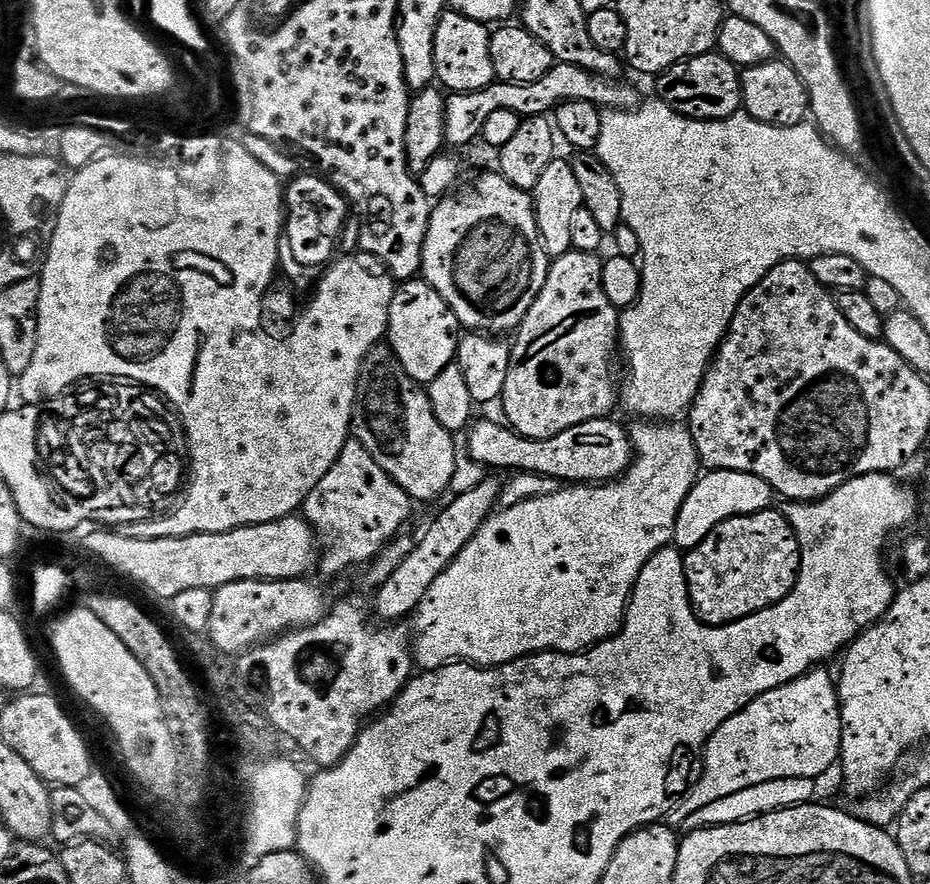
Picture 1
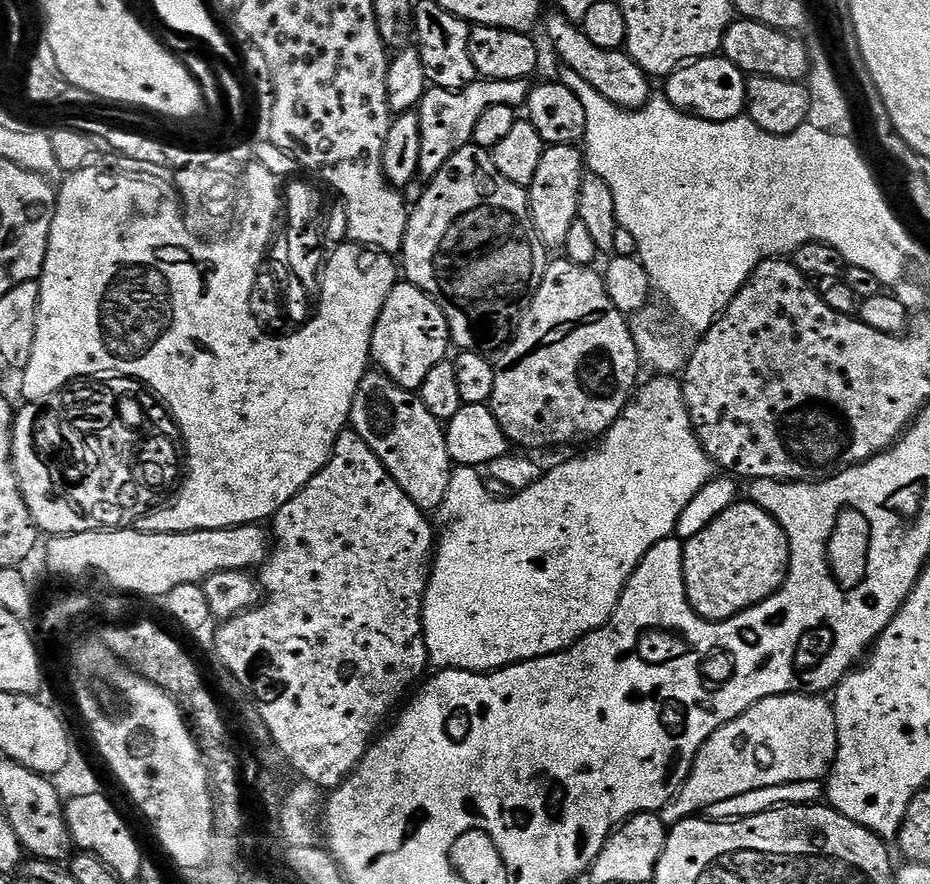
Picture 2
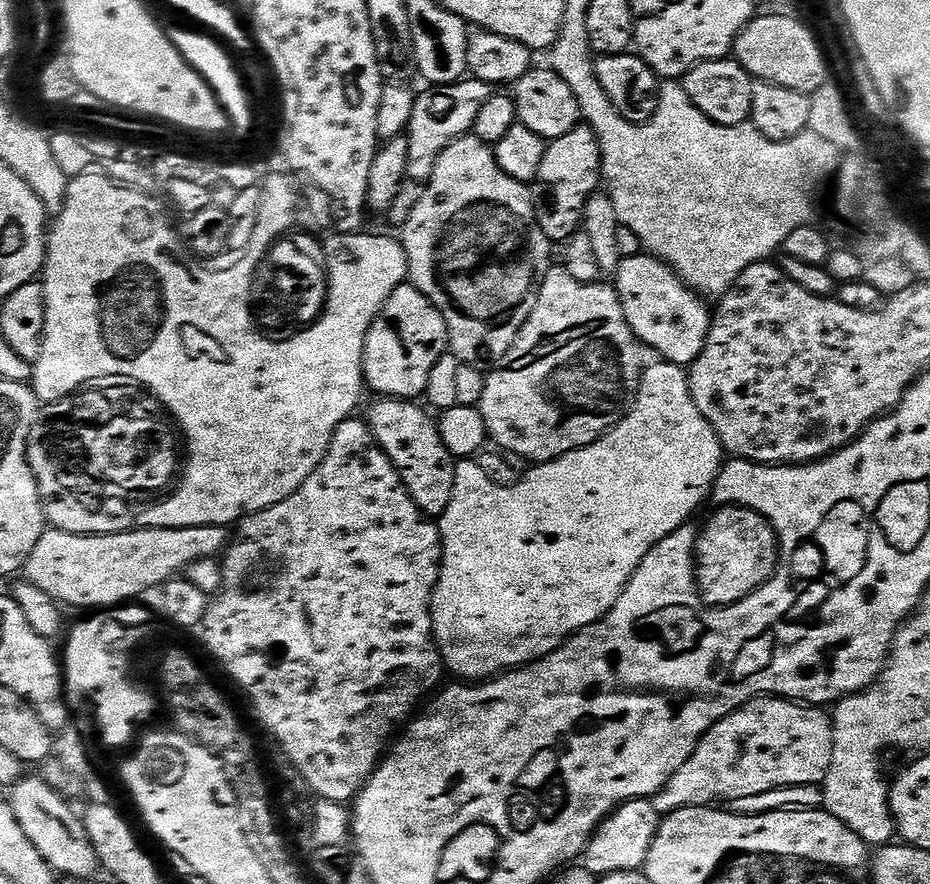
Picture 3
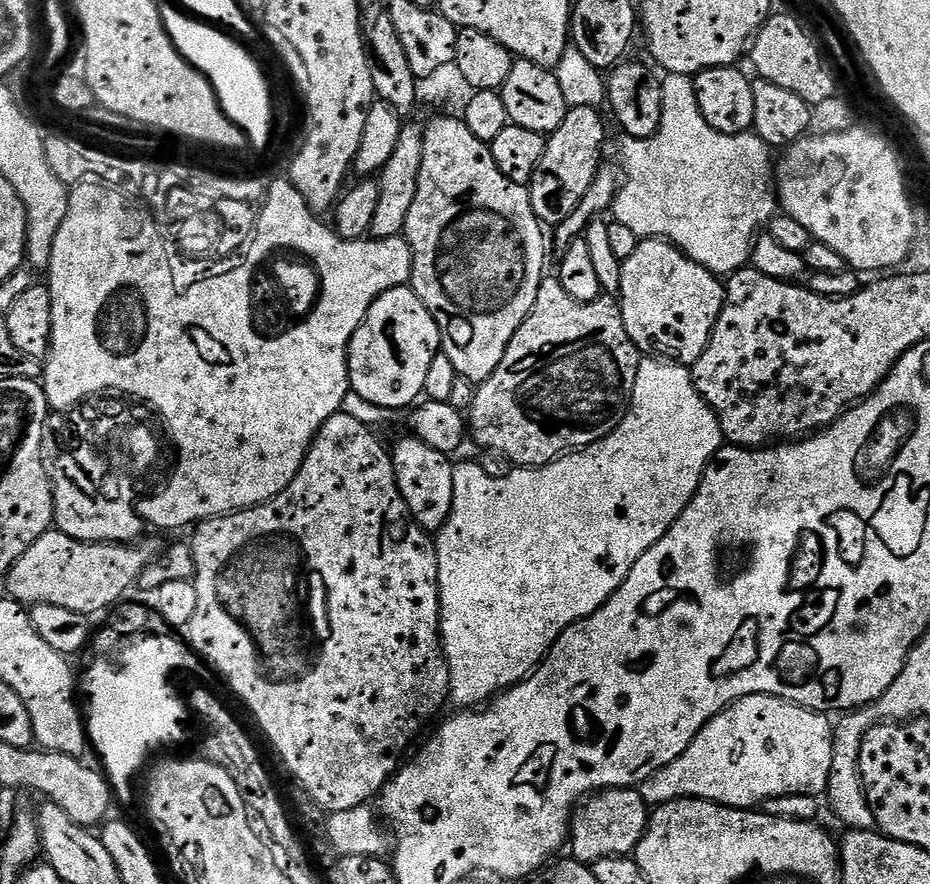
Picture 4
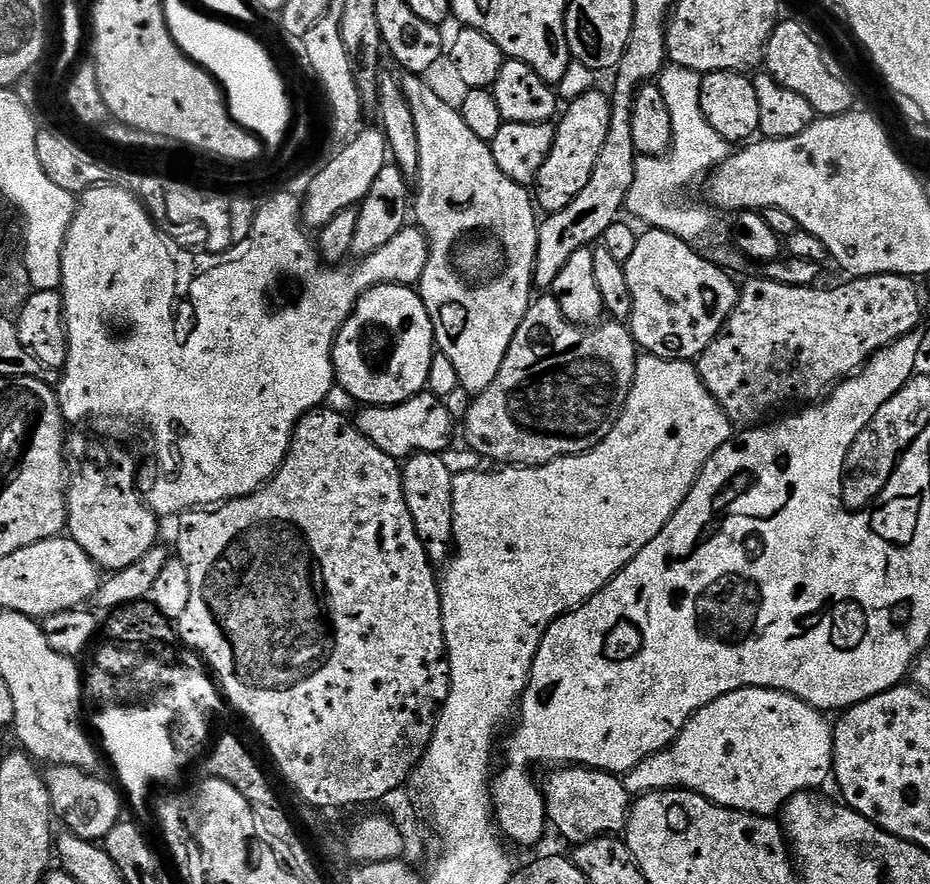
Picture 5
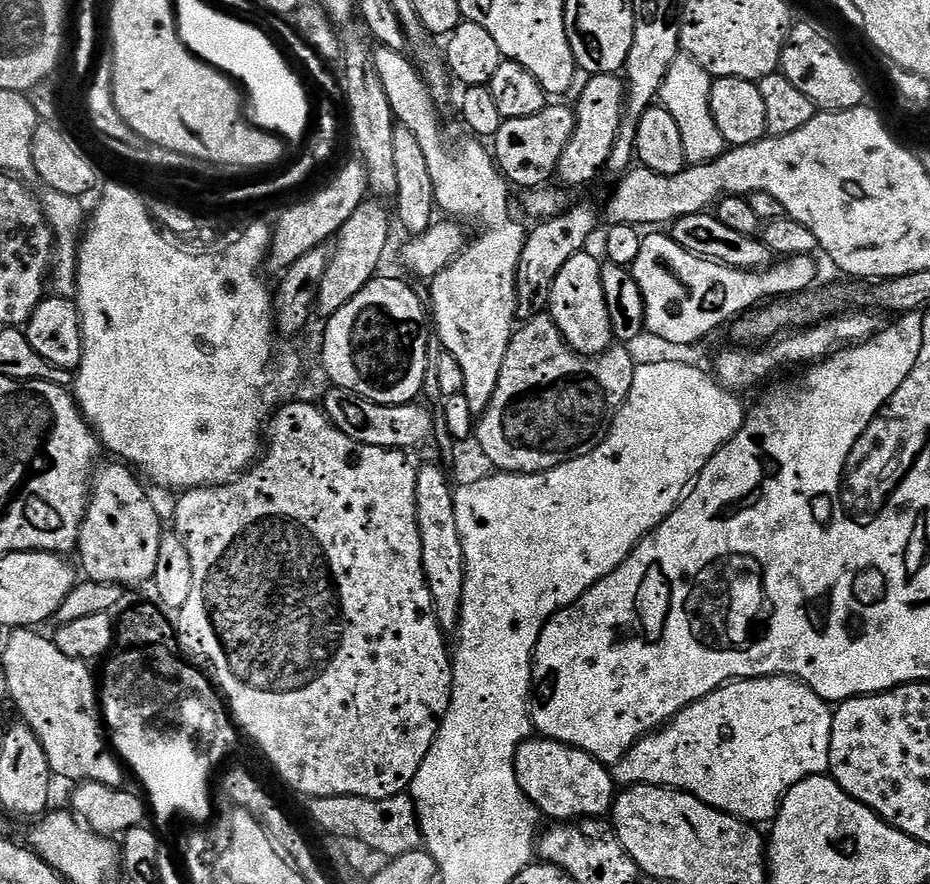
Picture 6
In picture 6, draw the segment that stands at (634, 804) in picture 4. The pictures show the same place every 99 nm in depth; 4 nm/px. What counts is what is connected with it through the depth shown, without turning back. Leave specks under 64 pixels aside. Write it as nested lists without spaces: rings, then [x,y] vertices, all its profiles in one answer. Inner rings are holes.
[[[547,738],[535,739],[526,741],[516,752],[516,780],[521,790],[552,822],[580,822],[585,818],[607,817],[618,788],[604,763],[569,744]]]

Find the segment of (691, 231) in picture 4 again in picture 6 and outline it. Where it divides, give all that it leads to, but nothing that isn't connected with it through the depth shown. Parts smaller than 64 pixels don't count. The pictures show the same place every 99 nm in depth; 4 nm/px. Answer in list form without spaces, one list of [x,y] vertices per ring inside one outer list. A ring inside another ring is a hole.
[[[683,54],[670,62],[670,70],[666,81],[666,106],[670,114],[674,114],[674,122],[678,122],[678,130],[682,130],[682,146],[686,146],[688,164],[702,164],[705,160],[714,160],[726,150],[726,145],[710,110],[710,90],[713,76],[694,58]]]

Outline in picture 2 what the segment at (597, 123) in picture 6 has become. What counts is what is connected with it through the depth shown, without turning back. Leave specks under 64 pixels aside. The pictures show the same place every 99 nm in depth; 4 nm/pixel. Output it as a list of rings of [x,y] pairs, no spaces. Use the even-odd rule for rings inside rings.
[[[553,144],[545,147],[542,162],[538,162],[538,170],[534,173],[534,182],[526,190],[532,221],[545,248],[563,249],[566,234],[570,234],[570,226],[574,226],[578,218],[578,194],[585,175],[586,161],[577,145]]]

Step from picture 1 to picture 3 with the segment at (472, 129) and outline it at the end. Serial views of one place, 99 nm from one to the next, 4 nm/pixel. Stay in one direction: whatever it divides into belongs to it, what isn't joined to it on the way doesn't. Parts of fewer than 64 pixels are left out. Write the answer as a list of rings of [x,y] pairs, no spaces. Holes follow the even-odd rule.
[[[471,78],[458,80],[455,84],[432,86],[427,90],[429,92],[421,91],[417,95],[414,114],[410,114],[410,122],[406,129],[410,146],[406,178],[386,214],[386,220],[396,226],[404,225],[410,214],[414,214],[414,206],[418,206],[418,202],[422,199],[442,150],[446,150],[446,146],[450,146],[458,138],[471,133],[474,118],[478,118],[478,110],[482,110],[482,102],[486,102],[494,95],[493,85]]]

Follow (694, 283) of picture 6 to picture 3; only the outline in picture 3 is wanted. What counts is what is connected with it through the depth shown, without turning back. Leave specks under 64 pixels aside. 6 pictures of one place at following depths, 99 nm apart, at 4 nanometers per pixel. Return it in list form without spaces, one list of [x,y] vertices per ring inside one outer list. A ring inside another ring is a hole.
[[[651,254],[623,257],[614,273],[614,287],[622,302],[626,322],[630,322],[630,330],[645,349],[653,348],[661,361],[672,356],[669,364],[686,360],[691,366],[700,357],[713,313],[669,264]]]

